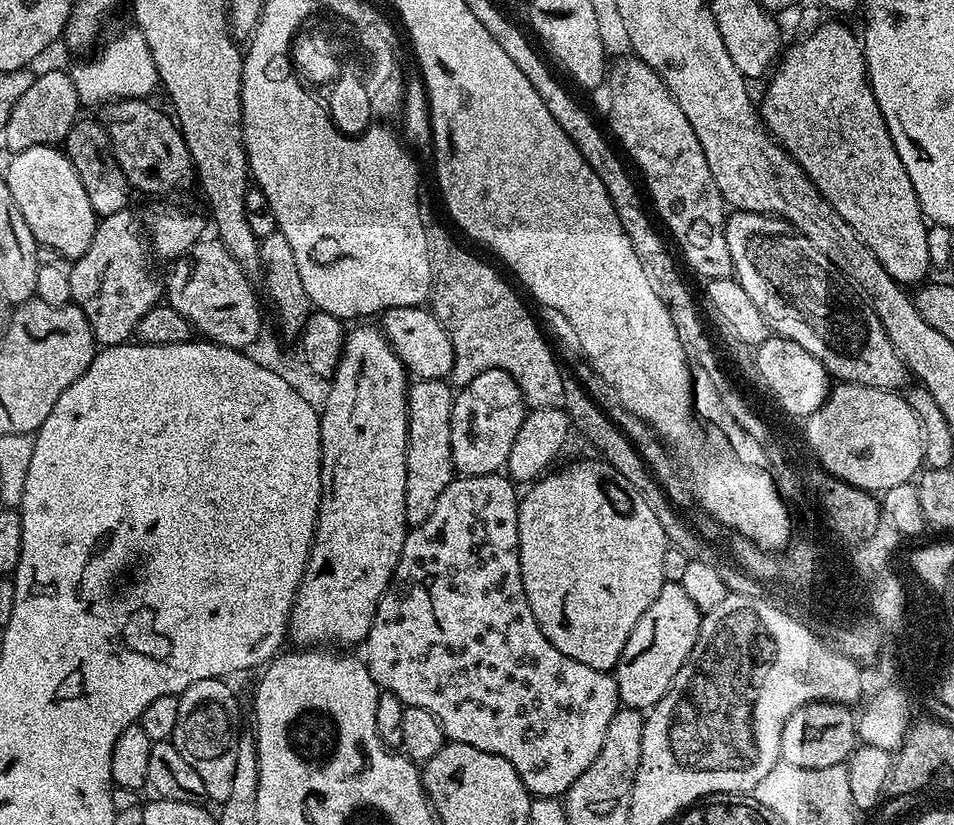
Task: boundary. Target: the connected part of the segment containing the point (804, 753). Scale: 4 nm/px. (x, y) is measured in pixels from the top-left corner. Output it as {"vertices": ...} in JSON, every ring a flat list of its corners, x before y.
{"vertices":[[827,700,806,704,794,712,782,730,780,759,785,764,806,768,822,768,843,764,858,744,857,717,853,709]]}

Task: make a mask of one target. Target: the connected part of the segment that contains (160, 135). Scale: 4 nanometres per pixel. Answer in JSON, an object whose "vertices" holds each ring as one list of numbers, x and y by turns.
{"vertices":[[147,99,113,102,103,109,102,123,112,143,114,158,129,185,135,191,137,188,156,196,152,198,164,198,167,192,180,192,191,184,193,187,192,155,175,119,148,103,152,102]]}

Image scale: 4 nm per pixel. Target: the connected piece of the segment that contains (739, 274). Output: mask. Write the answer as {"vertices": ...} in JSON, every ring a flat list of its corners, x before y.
{"vertices":[[736,210,727,217,724,229,726,230,726,246,730,246,730,258,732,259,732,271,735,279,739,280,742,290,746,290,746,294,750,294,750,299,754,302,754,306,758,306,758,310,762,310,769,329,775,335,785,336,788,340,798,342,798,346,802,346,802,350,810,350,810,354,814,354,814,358,818,358,818,362,822,362,822,366,826,366,829,377,835,378,837,381,861,384,867,388,886,388,889,390,903,389,909,383,909,381,907,382,907,380,910,380,908,367,904,365,902,358,894,350,894,346,890,342,882,322,878,322,878,314,874,314,874,310,868,307,867,303,861,299,856,289,848,283,848,279,833,266,830,258,825,258,822,254,818,254,818,250,814,250,814,246,810,246,808,239,800,235,793,224,787,224,786,221,774,216,765,216,763,212]]}

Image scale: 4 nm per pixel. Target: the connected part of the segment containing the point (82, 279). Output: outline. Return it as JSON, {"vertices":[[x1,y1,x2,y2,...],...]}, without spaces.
{"vertices":[[131,210,103,217,97,223,90,250,71,261,68,272,68,292,71,303,86,314,86,322,97,345,111,346,133,339,142,314,161,303,166,284,148,261,150,245,142,231,142,220]]}

